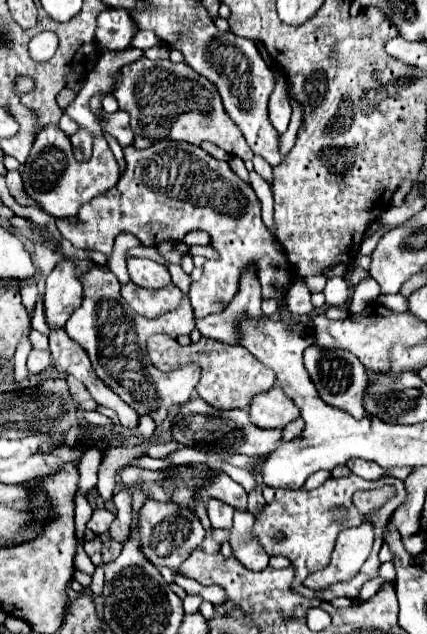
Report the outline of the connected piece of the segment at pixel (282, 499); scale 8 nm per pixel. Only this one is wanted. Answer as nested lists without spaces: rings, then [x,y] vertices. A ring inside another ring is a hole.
[[[350,475],[350,477],[340,477],[340,479],[336,479],[336,477],[330,477],[324,485],[320,485],[318,489],[314,489],[314,491],[300,491],[300,489],[296,489],[296,491],[292,491],[292,489],[276,489],[276,497],[274,497],[274,501],[272,503],[268,503],[258,515],[256,515],[256,521],[254,521],[254,527],[252,527],[252,535],[260,541],[260,545],[266,549],[266,553],[270,555],[270,557],[274,557],[274,555],[282,555],[282,557],[288,557],[290,561],[292,561],[292,565],[294,565],[294,571],[296,571],[296,581],[298,583],[302,583],[310,573],[314,573],[314,571],[318,571],[318,569],[322,569],[322,567],[326,567],[326,563],[330,561],[330,553],[332,553],[332,547],[334,547],[334,541],[336,541],[336,537],[338,537],[339,533],[344,529],[356,527],[361,525],[365,521],[371,521],[373,524],[375,539],[374,539],[374,547],[372,547],[372,553],[370,553],[370,557],[368,557],[368,561],[362,565],[362,571],[350,581],[350,583],[344,583],[344,585],[340,585],[340,591],[336,591],[334,587],[332,587],[332,591],[334,591],[334,595],[338,597],[350,597],[350,599],[354,599],[354,597],[358,597],[358,591],[360,591],[360,587],[362,587],[362,583],[366,583],[368,579],[374,579],[376,577],[376,573],[378,573],[378,567],[380,567],[380,561],[378,561],[378,551],[380,551],[380,547],[382,547],[382,527],[384,527],[384,523],[392,517],[392,513],[396,511],[396,507],[404,501],[404,497],[406,497],[406,491],[404,491],[404,485],[402,485],[402,481],[396,477],[384,477],[381,478],[380,481],[366,481],[366,479],[362,479],[362,477],[358,477],[358,475]],[[385,485],[394,485],[396,487],[396,495],[384,505],[384,507],[380,507],[376,513],[372,513],[370,517],[364,517],[364,515],[360,515],[358,513],[358,509],[356,509],[356,505],[352,503],[352,495],[356,493],[358,490],[368,490],[381,488]],[[334,505],[344,505],[346,509],[348,509],[348,513],[346,517],[343,517],[343,521],[332,519],[330,515],[328,515],[328,509],[330,507],[334,507]],[[276,531],[282,531],[282,535],[286,537],[282,543],[274,543],[272,541],[272,537],[274,537],[274,533]]]

